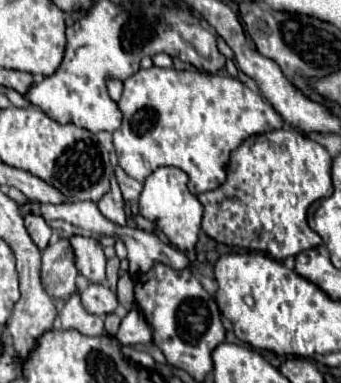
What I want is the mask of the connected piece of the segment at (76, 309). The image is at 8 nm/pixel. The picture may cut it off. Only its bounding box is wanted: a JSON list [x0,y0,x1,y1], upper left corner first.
[60,293,104,335]

